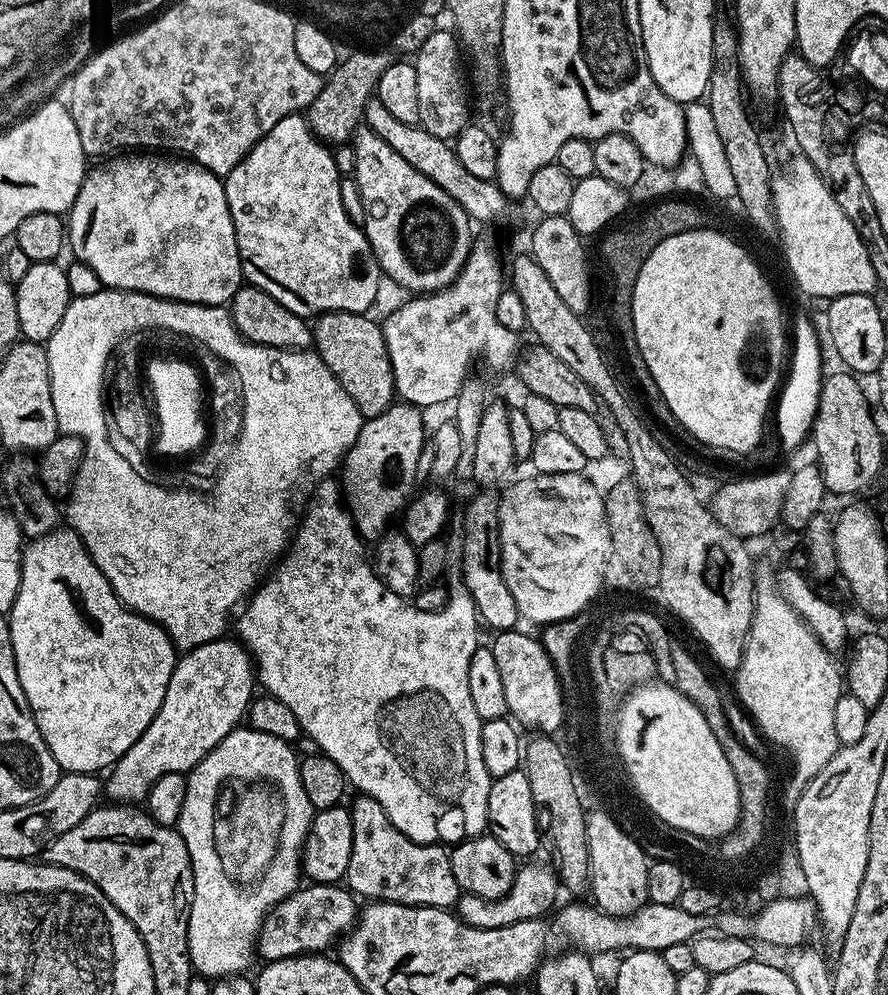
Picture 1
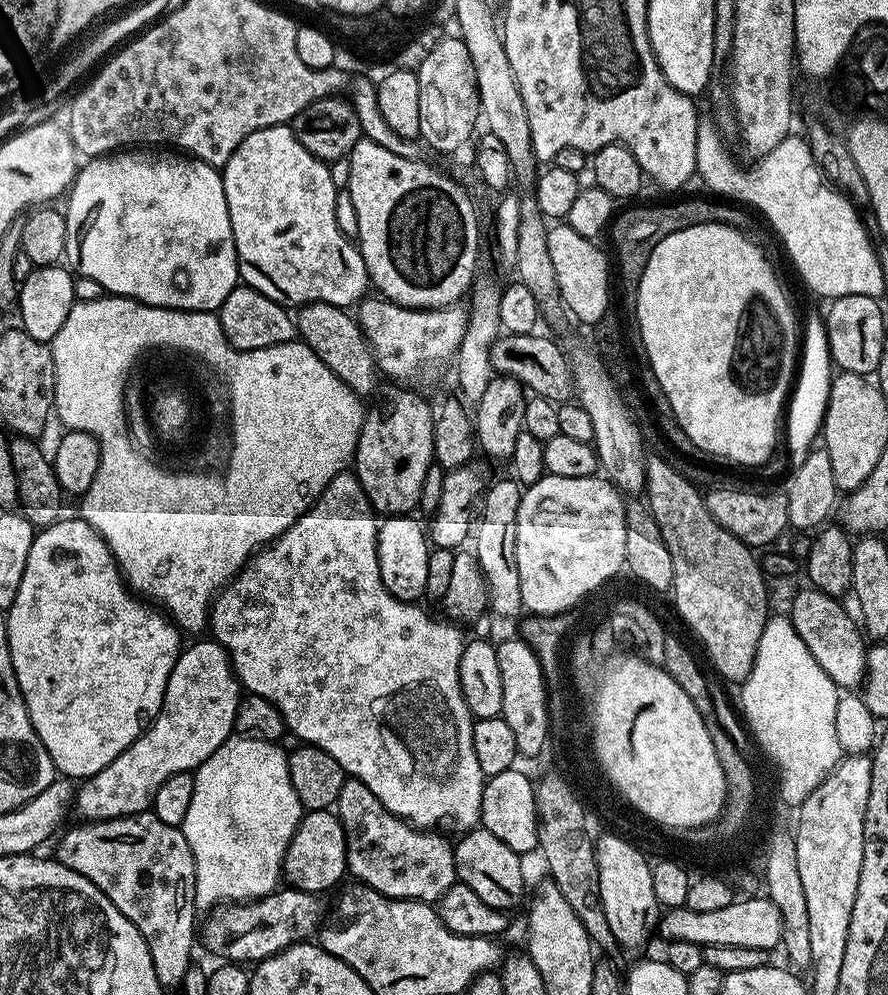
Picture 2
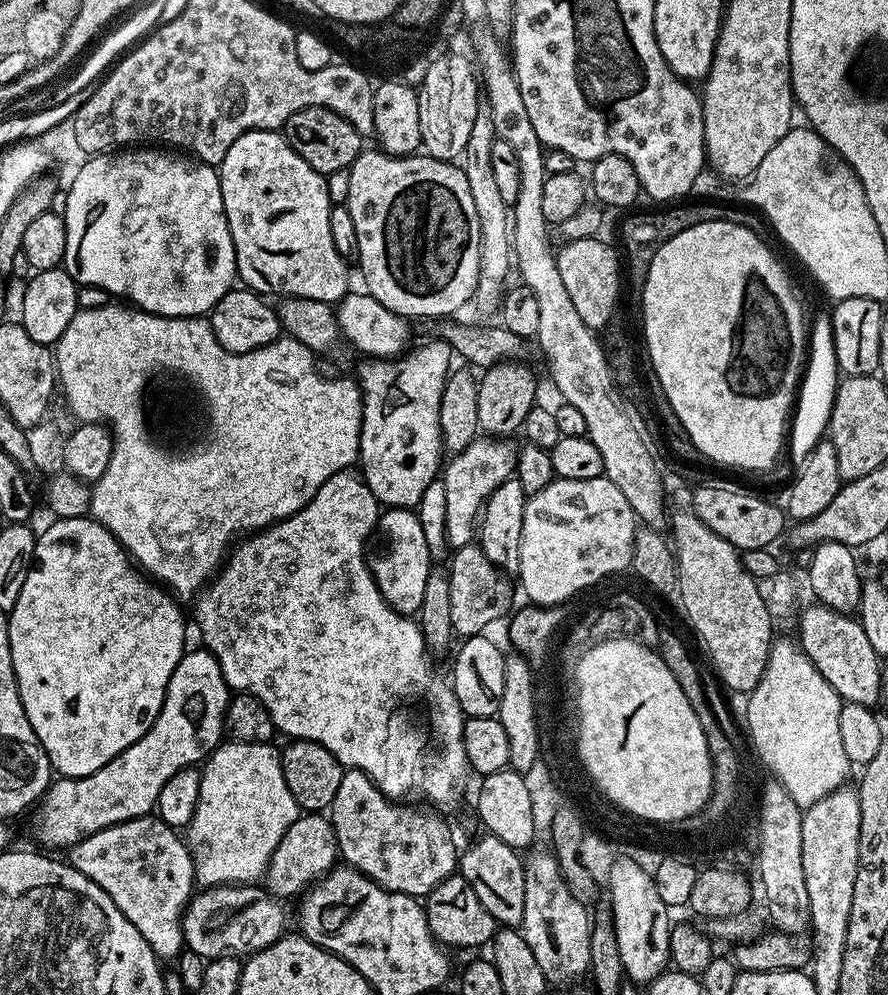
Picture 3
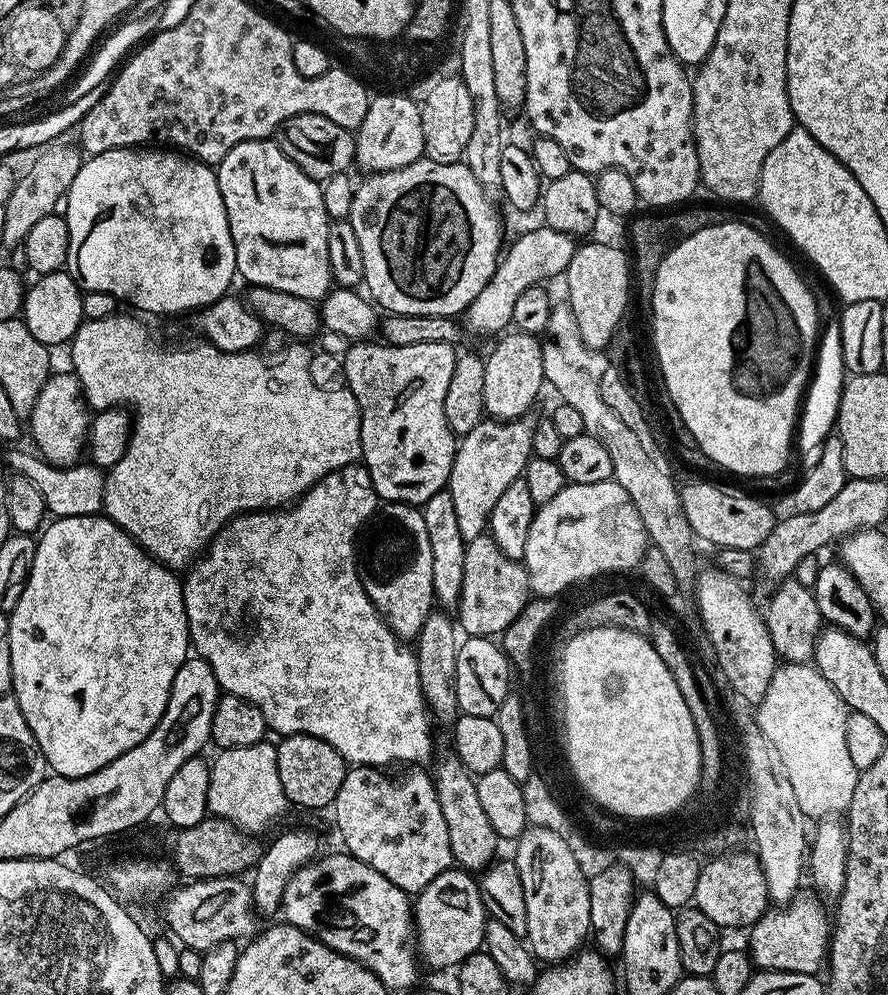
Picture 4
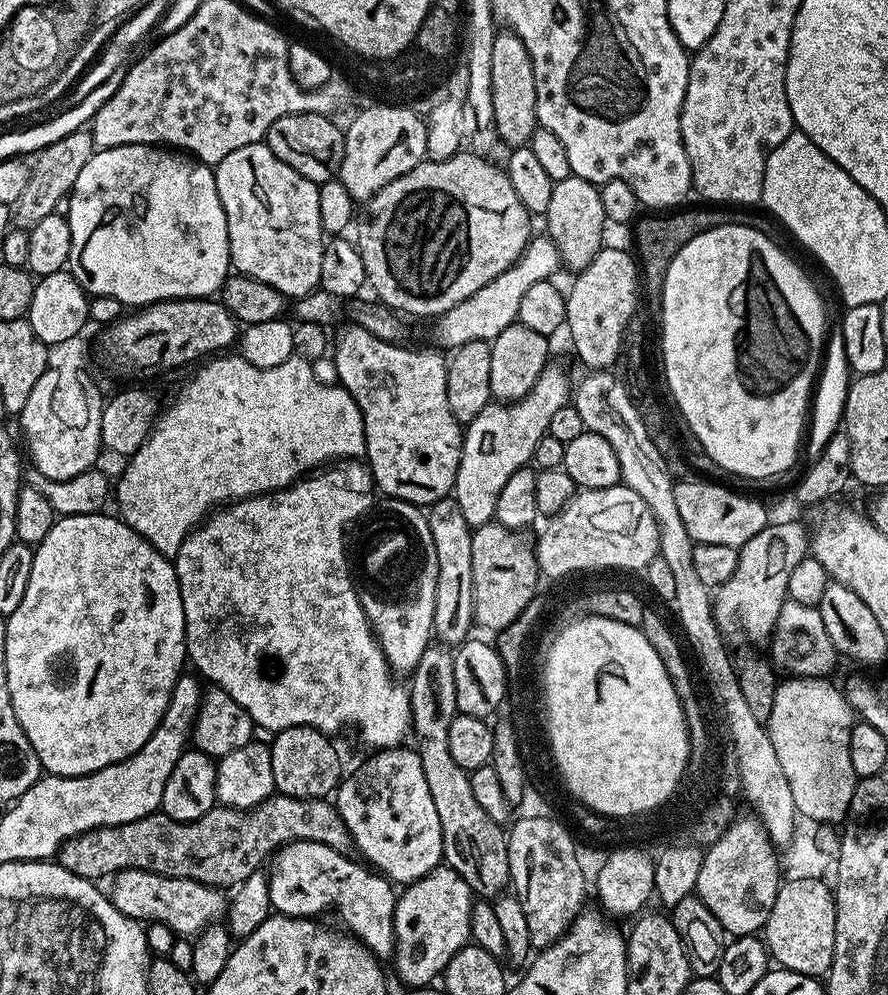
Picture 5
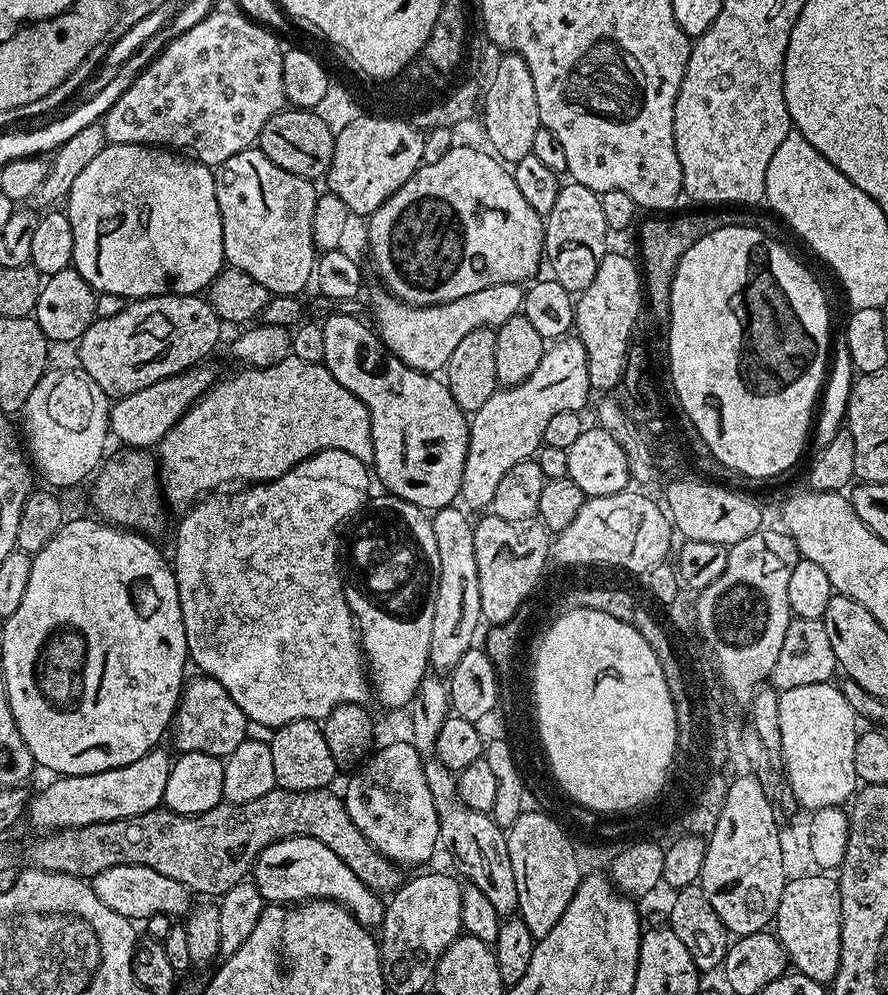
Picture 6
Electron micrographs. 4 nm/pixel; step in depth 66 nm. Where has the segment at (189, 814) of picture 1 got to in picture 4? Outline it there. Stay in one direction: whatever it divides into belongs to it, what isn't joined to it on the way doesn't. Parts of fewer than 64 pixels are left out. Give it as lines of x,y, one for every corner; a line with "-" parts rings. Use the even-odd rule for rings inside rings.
270,742
238,746
217,751
216,761
210,764
210,790
208,791
208,810
213,817
228,820
242,832
260,834
264,832
284,811
290,808
286,794
282,790
282,782
278,778
278,758
276,744

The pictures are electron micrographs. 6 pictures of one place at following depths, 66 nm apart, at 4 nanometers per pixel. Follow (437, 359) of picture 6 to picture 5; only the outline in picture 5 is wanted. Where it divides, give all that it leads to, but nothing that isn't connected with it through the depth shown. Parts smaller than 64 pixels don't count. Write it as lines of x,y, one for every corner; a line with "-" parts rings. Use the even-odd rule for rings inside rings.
539,234
529,239
523,254
503,271
493,282
488,282
482,289
475,291
470,298
463,299
455,307
441,315
435,324
436,340
439,347
454,350
466,342
486,340
491,341
507,326
517,321
519,303
523,295
534,283
549,280
554,272
561,269
560,255
547,235

